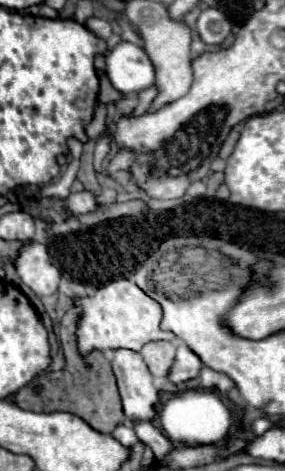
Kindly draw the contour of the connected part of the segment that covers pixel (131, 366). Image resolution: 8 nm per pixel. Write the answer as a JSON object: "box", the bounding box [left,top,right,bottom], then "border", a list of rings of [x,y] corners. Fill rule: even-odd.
{"box":[112,349,158,421],"border":[[[128,349],[112,351],[112,371],[114,371],[116,381],[118,381],[122,407],[124,407],[126,417],[130,421],[138,421],[138,419],[152,421],[156,417],[156,409],[158,409],[158,391],[152,383],[152,373],[148,371],[142,355],[136,351],[128,351]]]}

